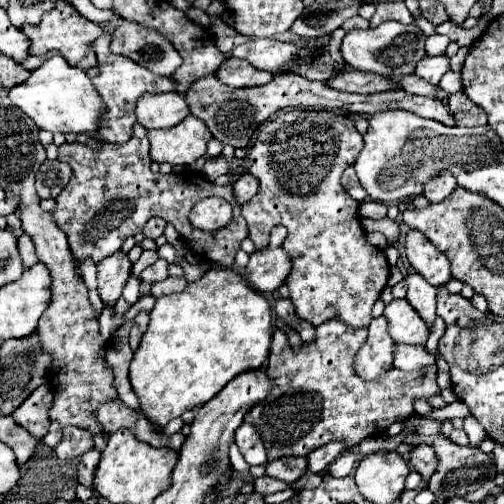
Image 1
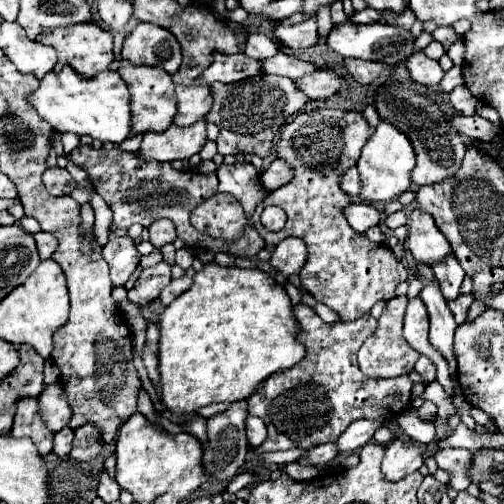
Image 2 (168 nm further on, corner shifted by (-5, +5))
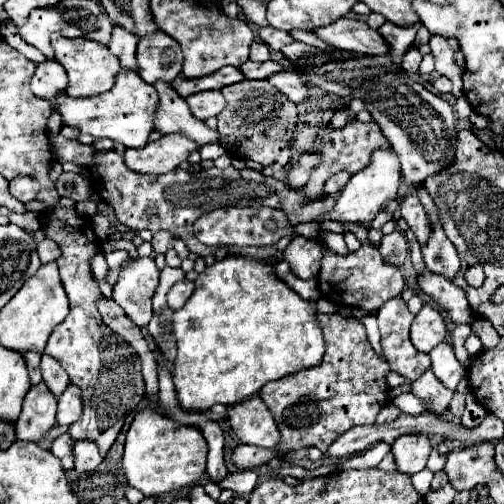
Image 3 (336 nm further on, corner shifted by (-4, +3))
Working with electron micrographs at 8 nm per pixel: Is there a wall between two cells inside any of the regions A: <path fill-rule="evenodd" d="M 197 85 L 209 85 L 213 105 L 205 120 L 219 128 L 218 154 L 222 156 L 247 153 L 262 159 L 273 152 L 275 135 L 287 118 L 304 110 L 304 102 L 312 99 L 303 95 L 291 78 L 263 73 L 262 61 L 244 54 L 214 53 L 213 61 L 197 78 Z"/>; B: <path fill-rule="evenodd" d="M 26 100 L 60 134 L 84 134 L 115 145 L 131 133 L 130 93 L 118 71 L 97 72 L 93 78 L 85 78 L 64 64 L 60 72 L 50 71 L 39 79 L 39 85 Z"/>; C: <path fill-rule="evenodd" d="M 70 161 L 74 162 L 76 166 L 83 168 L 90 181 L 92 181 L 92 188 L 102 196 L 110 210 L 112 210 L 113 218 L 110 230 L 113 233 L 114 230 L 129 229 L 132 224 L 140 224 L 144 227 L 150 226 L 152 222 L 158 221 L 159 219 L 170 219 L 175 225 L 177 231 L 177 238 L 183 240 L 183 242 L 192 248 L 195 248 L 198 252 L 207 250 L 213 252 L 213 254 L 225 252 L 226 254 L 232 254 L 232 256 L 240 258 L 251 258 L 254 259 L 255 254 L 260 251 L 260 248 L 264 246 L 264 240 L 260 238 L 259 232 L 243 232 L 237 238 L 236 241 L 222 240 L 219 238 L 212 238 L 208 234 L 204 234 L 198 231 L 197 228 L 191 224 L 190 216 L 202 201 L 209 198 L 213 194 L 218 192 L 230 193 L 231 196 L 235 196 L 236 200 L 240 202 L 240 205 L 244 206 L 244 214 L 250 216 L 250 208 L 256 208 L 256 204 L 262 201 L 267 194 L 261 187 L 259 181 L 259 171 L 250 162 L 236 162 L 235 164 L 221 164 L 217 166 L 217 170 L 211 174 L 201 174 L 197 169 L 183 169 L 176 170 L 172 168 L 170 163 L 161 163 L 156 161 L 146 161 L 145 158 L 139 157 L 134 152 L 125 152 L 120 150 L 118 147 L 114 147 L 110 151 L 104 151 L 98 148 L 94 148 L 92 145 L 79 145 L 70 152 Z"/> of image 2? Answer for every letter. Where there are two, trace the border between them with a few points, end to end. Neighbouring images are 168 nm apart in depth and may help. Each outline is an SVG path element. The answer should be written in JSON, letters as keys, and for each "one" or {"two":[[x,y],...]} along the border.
{"A":{"two":[[262,73],[238,81],[229,83],[217,81],[209,85]]},"B":"one","C":"one"}

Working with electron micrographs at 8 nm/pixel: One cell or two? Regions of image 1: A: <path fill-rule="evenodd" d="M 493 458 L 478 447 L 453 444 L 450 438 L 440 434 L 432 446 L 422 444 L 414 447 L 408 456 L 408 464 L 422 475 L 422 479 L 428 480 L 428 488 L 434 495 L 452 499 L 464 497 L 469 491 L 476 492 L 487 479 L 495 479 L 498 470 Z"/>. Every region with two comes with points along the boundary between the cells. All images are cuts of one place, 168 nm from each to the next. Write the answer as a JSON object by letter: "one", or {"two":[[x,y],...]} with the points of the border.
{"A":{"two":[[432,446],[438,462],[428,479]]}}

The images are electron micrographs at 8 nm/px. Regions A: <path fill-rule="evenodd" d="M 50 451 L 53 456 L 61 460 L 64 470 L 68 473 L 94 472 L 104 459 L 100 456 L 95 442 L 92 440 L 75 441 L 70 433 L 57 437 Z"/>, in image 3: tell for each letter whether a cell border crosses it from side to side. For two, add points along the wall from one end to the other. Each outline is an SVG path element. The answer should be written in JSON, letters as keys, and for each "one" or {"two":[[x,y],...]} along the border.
{"A":{"two":[[76,441],[73,444],[73,471]]}}

